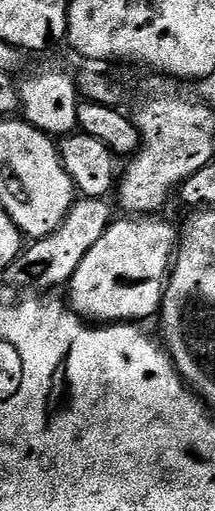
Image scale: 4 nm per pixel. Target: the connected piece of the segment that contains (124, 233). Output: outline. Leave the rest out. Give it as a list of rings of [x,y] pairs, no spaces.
[[[160,218],[113,219],[108,229],[90,246],[90,254],[82,258],[78,270],[67,285],[67,299],[71,307],[88,322],[118,324],[121,322],[144,322],[147,316],[155,317],[160,311],[160,299],[164,296],[164,285],[168,282],[170,261],[178,247],[177,225],[167,224]]]

